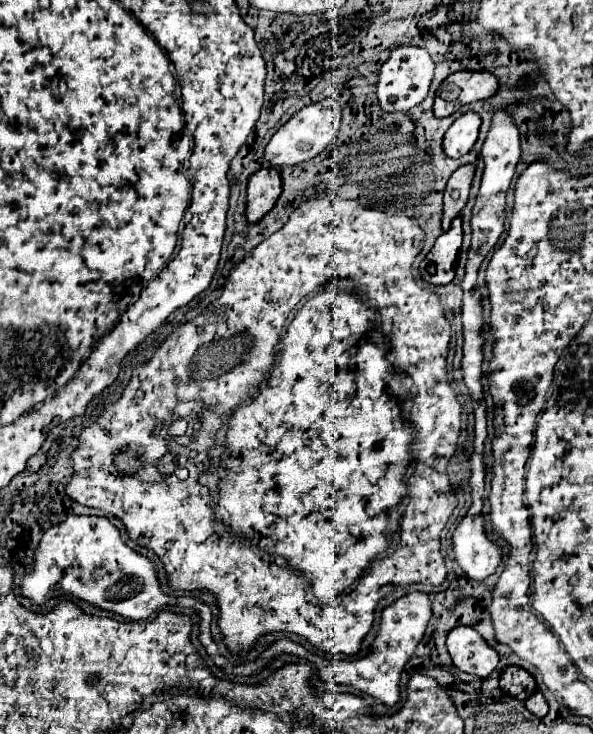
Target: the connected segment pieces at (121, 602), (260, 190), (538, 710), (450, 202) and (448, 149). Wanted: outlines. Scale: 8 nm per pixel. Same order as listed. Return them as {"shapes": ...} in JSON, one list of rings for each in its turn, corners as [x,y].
{"shapes":[[[[71,515],[63,523],[47,529],[43,533],[39,547],[35,551],[33,569],[25,575],[25,579],[21,583],[21,593],[25,597],[33,599],[35,603],[43,603],[47,597],[51,597],[51,591],[71,593],[105,611],[113,611],[113,613],[123,615],[125,619],[133,619],[133,621],[147,619],[157,609],[173,605],[173,598],[175,599],[175,596],[163,593],[155,563],[149,557],[129,549],[121,541],[119,529],[107,517],[95,517],[95,515]]],[[[261,169],[249,177],[247,209],[245,217],[249,223],[259,223],[267,215],[281,195],[281,179],[277,169]]],[[[535,691],[527,701],[525,701],[527,709],[537,715],[537,717],[545,717],[547,715],[547,701],[543,699],[543,695],[539,691]]],[[[461,165],[451,175],[451,179],[445,187],[445,197],[443,197],[443,219],[441,219],[443,231],[449,229],[451,221],[465,207],[467,197],[469,197],[469,187],[471,187],[471,181],[473,181],[473,173],[475,173],[475,165]]],[[[473,111],[461,115],[443,137],[443,153],[447,153],[447,157],[451,159],[461,159],[463,155],[467,155],[477,141],[479,125],[481,119]]]]}

